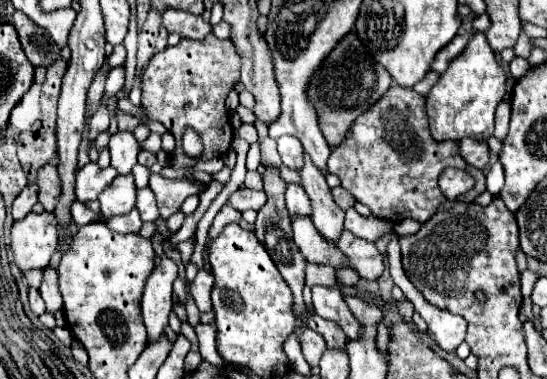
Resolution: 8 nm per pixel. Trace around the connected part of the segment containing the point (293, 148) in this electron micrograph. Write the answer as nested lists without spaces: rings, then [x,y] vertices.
[[[295,136],[277,138],[277,152],[281,154],[283,164],[289,168],[299,170],[299,164],[303,164],[303,146]]]

